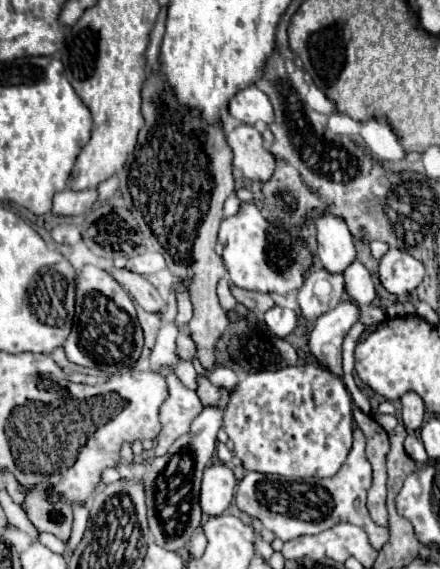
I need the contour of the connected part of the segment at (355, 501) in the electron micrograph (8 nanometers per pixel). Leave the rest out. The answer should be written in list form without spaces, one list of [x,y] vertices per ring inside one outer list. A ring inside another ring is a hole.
[[[361,430],[353,432],[353,448],[339,468],[339,472],[331,478],[277,478],[277,474],[257,474],[247,472],[245,478],[237,486],[237,506],[239,510],[255,516],[263,522],[267,530],[271,530],[283,542],[303,536],[303,534],[319,534],[323,530],[333,528],[339,522],[349,522],[361,526],[369,534],[369,542],[375,550],[389,540],[389,530],[385,526],[377,526],[365,508],[367,490],[371,486],[371,466],[365,458],[365,436]]]

